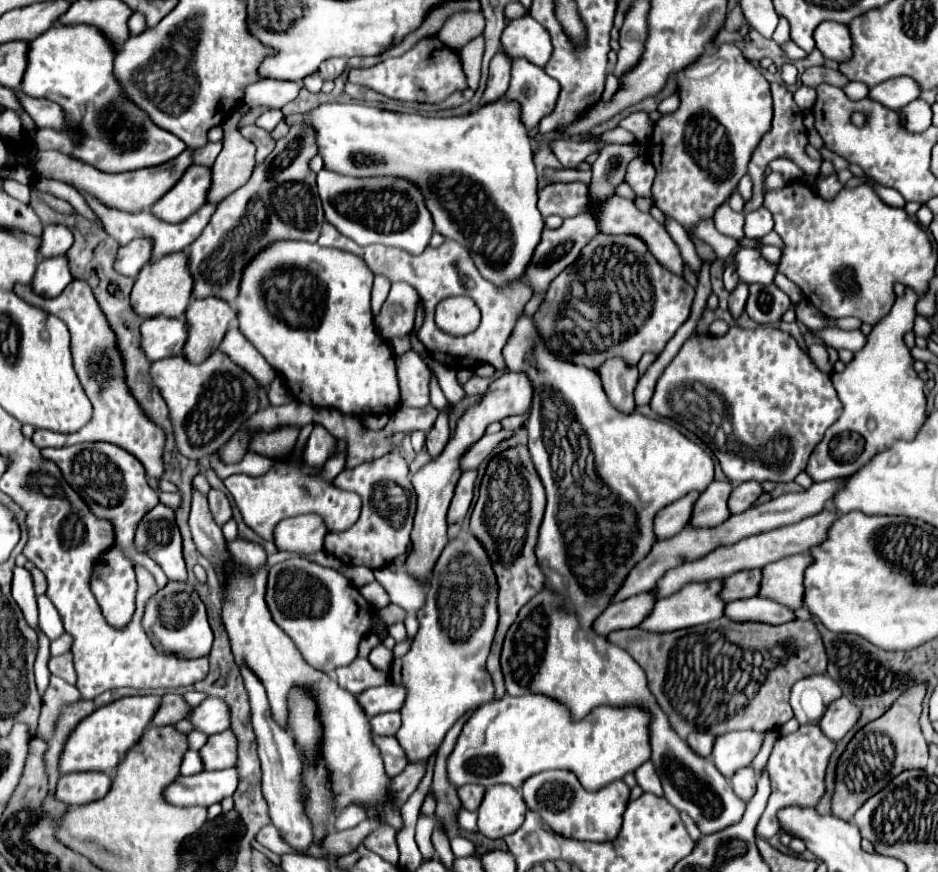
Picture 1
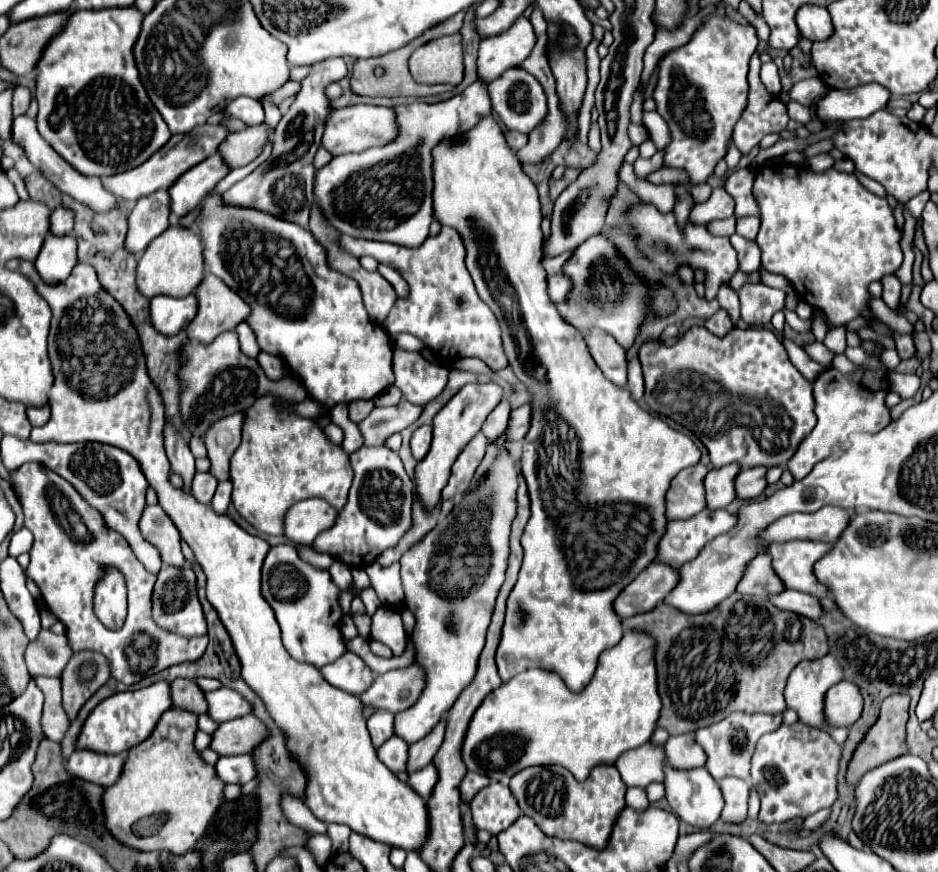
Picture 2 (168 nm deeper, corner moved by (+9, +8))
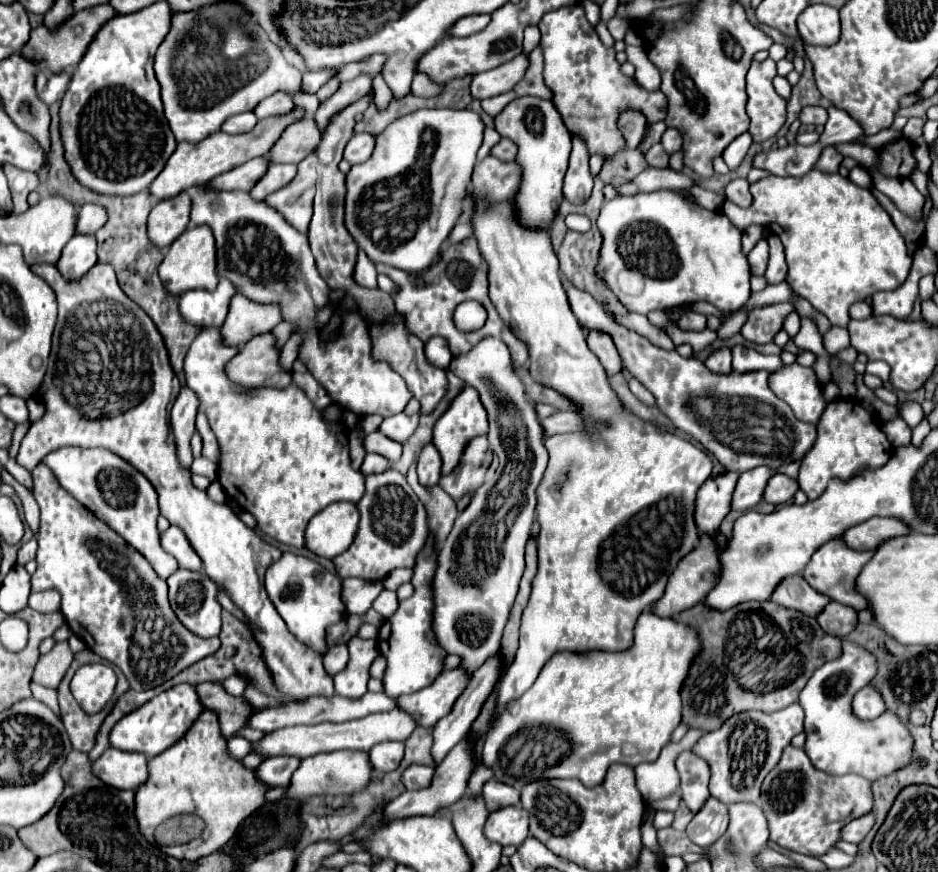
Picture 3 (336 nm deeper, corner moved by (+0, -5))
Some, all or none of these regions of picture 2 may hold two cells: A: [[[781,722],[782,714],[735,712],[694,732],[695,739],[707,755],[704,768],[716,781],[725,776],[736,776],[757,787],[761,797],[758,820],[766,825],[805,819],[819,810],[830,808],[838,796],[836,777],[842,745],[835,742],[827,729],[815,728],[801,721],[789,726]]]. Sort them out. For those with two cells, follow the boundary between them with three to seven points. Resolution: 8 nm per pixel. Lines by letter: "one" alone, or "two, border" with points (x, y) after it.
A: two, border (781, 724), (772, 731), (765, 733), (756, 742), (749, 762), (750, 782)

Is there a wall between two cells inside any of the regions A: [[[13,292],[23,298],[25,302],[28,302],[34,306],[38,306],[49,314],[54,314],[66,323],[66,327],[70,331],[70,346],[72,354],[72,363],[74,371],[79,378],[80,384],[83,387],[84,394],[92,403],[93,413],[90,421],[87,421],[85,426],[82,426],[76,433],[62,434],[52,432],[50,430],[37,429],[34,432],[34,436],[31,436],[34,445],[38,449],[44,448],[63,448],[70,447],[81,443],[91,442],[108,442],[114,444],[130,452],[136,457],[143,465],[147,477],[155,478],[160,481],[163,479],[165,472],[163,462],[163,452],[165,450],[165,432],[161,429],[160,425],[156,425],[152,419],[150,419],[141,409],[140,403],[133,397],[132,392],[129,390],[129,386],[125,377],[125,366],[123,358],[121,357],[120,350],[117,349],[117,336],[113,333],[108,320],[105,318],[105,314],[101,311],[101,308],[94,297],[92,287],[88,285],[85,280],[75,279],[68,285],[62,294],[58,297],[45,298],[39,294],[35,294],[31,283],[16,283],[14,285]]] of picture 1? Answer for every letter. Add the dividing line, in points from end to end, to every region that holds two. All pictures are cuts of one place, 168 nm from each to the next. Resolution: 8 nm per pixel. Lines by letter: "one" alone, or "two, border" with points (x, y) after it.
A: one

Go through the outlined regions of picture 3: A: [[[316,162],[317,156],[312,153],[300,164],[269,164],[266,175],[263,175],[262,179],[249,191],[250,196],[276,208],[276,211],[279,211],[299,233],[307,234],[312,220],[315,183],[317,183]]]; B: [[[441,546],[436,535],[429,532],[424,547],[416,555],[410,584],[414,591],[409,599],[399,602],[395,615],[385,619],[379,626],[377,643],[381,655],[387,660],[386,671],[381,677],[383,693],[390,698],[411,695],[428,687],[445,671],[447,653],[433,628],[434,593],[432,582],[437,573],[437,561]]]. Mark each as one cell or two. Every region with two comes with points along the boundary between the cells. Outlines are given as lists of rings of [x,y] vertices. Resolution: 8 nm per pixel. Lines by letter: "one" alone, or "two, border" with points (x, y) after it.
A: two, border (297, 164), (295, 177), (285, 186), (272, 192), (265, 200)
B: one

